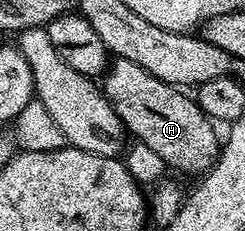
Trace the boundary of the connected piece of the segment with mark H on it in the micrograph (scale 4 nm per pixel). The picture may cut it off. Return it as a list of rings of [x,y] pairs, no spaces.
[[[121,57],[109,64],[102,77],[104,97],[114,107],[118,119],[139,144],[154,151],[161,166],[177,169],[180,173],[203,175],[212,168],[220,152],[221,138],[216,138],[217,126],[201,111],[183,88],[162,83],[150,71]]]

